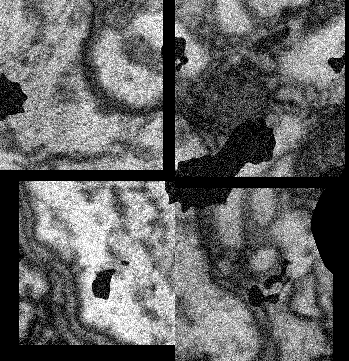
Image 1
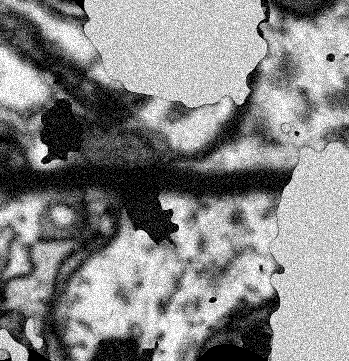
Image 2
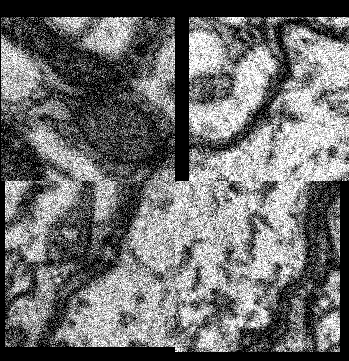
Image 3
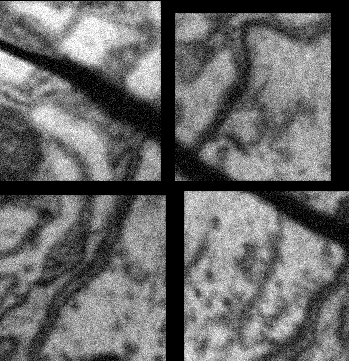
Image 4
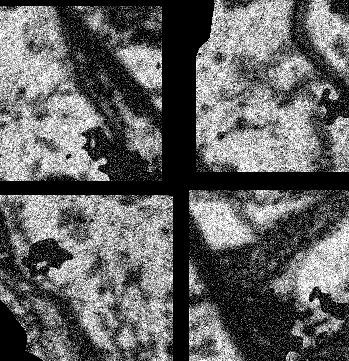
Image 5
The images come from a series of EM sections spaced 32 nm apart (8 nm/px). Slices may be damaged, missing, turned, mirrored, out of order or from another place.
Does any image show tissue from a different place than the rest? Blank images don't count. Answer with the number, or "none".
none

